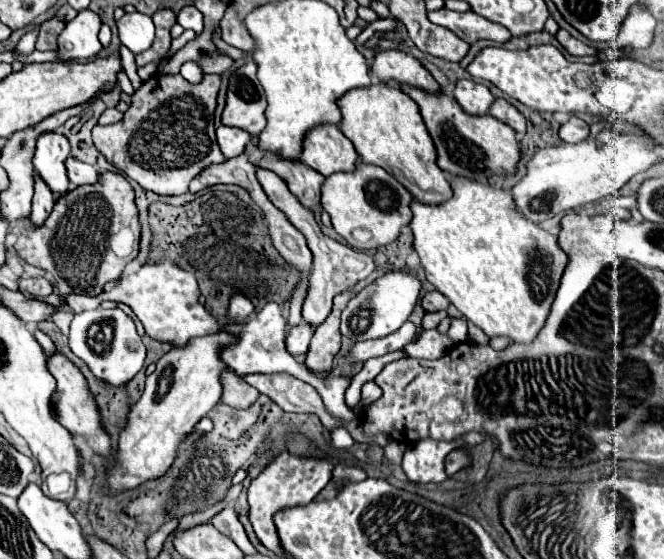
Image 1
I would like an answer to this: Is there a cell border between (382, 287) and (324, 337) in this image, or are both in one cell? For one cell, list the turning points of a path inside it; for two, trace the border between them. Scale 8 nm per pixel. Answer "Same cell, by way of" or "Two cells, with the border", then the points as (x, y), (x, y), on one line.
Two cells, with the border (342, 336), (340, 331), (340, 317), (343, 313), (343, 310), (347, 307), (349, 300), (352, 297), (354, 297), (356, 293)

